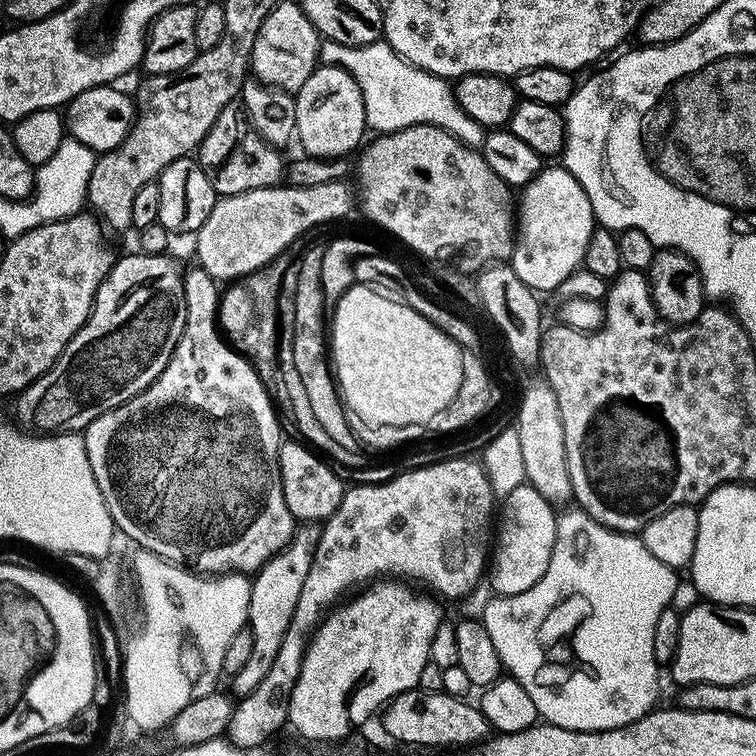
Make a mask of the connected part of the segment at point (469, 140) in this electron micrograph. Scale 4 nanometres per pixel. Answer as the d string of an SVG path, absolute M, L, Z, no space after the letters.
M324 40L320 46L320 64L323 67L343 67L355 78L366 104L368 129L373 133L376 131L377 135L392 135L414 125L434 125L435 128L444 129L457 137L469 148L481 149L487 140L487 131L462 110L457 102L455 87L449 81L407 63L385 40L360 48L346 47L333 40Z

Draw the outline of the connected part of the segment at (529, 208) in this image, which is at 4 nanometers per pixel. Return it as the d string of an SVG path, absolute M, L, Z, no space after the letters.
M545 167L519 197L516 249L512 252L510 266L533 292L555 293L573 274L585 267L587 251L597 227L586 190L582 190L567 168Z

